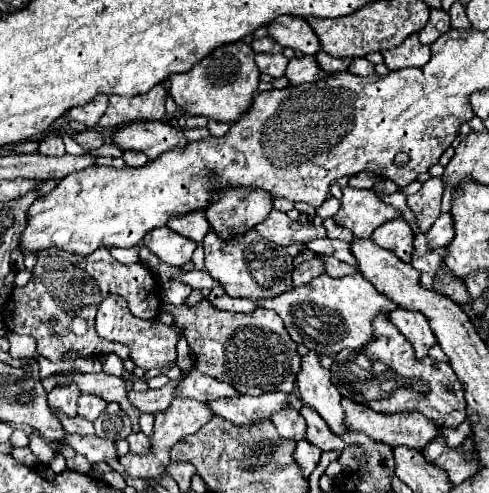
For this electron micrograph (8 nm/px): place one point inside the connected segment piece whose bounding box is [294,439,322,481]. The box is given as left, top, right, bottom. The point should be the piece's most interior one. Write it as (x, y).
(306, 455)

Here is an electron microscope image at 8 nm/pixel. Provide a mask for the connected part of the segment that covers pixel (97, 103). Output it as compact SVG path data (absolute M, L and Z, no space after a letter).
M98 95L94 101L86 103L84 107L76 107L76 109L70 109L68 115L80 123L84 123L86 127L96 127L100 117L104 115L106 111L106 105L108 105L108 97L106 95Z

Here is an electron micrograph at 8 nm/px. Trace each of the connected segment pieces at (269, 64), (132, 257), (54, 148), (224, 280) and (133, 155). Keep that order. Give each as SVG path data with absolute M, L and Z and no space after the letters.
M256 53L256 65L260 69L260 73L270 75L272 79L282 77L288 65L288 59L282 53Z
M140 245L136 247L130 247L130 249L112 249L112 255L120 261L120 263L138 263L138 251L140 251Z
M48 135L48 137L40 143L38 153L40 153L40 155L64 155L66 149L64 149L62 137L60 137L60 135Z
M254 229L226 243L222 243L218 235L210 231L204 237L204 251L206 251L204 271L210 273L210 277L218 281L220 287L230 297L258 301L276 297L292 289L292 271L294 271L292 255L286 251L286 247L270 245L270 241L264 241L264 237L260 237L260 233L256 233Z
M124 151L122 155L124 163L130 165L130 167L142 167L148 163L148 157L144 153L138 153L138 151Z

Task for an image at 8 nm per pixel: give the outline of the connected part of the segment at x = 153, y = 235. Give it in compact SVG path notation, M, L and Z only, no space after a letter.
M156 227L152 229L142 243L154 253L160 261L168 265L186 265L192 259L192 253L196 249L194 241L188 241L186 237L180 237L178 233L172 233L168 227Z

